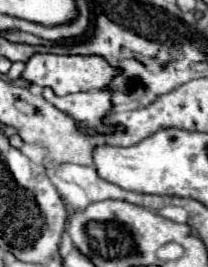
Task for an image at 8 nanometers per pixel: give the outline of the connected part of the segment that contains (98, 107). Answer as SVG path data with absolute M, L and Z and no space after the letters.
M46 87L44 99L70 115L78 123L78 129L88 131L88 135L114 135L114 131L118 131L118 127L106 127L106 119L112 113L108 89L60 97L50 87Z

